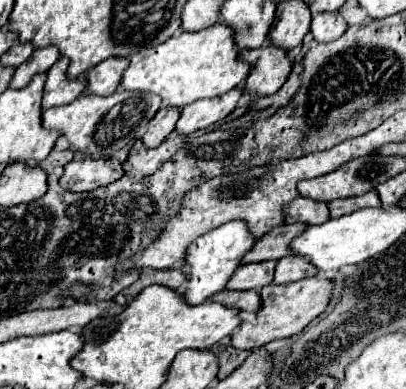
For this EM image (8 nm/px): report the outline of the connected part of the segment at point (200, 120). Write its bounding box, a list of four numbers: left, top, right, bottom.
[176,87,244,135]

